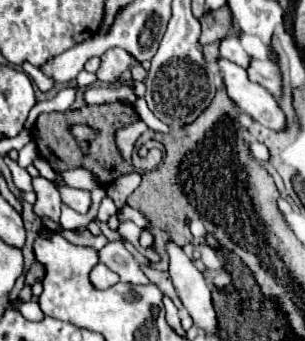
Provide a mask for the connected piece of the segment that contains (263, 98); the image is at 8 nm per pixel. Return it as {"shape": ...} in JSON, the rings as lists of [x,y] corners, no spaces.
{"shape":[[[220,59],[220,69],[224,71],[224,85],[228,95],[244,113],[268,129],[286,129],[286,115],[280,109],[276,97],[266,87],[250,81],[246,69],[234,65],[228,59]]]}

